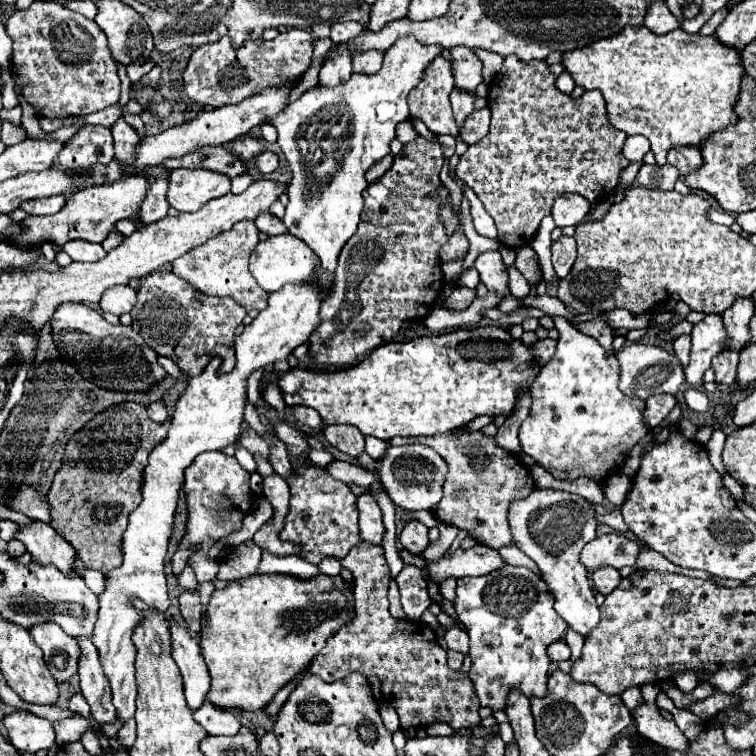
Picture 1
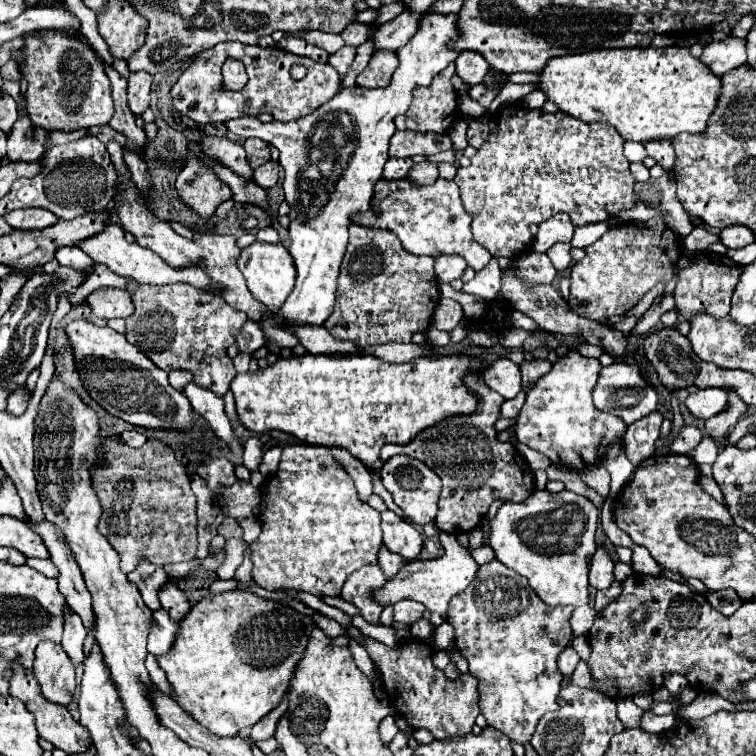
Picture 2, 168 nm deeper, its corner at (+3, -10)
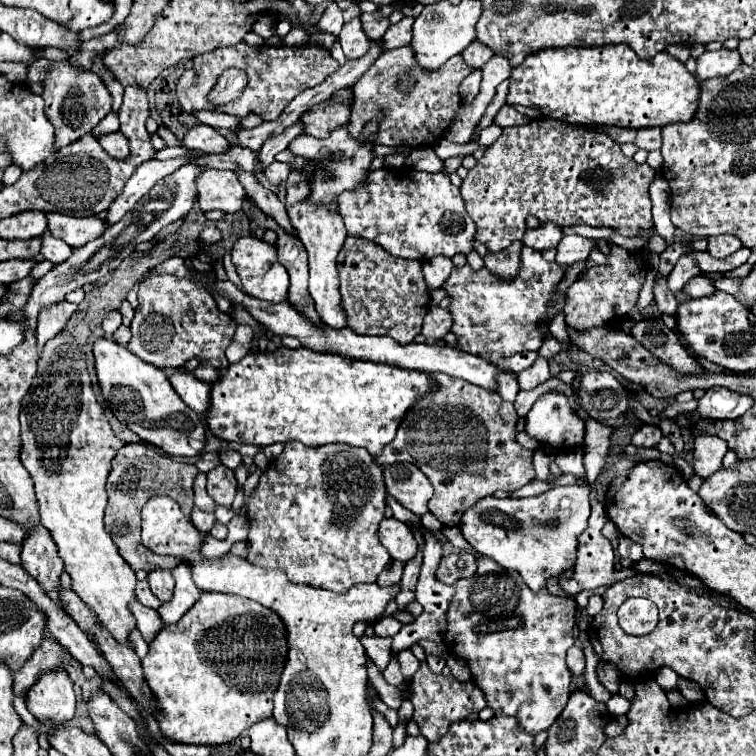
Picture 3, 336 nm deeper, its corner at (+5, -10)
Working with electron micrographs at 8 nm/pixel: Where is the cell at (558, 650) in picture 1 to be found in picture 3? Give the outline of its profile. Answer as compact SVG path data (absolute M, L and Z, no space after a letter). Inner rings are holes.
M578 645L570 647L570 651L568 651L568 655L566 655L566 663L568 663L568 669L570 669L574 675L582 675L582 673L584 673L584 665L586 665L582 647L578 647Z

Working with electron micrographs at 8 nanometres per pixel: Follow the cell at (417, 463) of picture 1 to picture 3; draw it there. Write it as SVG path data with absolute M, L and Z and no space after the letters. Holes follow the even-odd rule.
M394 463L384 469L388 493L406 509L416 515L428 511L428 501L432 497L432 485L414 463Z

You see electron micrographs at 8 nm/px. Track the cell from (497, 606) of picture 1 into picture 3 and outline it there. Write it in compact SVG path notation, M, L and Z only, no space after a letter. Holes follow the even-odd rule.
M478 557L478 571L472 579L454 583L456 595L448 607L448 627L444 643L452 655L468 661L474 683L484 691L494 715L510 715L530 733L548 729L562 713L570 697L572 673L566 667L566 651L574 645L576 603L566 597L550 595L546 589L530 591L516 571L504 569L490 557Z

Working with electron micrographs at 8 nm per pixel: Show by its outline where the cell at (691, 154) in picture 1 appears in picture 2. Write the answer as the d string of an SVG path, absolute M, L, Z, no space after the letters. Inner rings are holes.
M668 139L664 141L652 141L644 145L648 155L658 161L658 165L664 167L666 173L672 173L672 167L676 167L676 151Z

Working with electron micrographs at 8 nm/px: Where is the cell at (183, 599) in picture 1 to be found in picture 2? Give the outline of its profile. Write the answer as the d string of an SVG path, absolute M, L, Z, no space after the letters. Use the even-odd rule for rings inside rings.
M168 583L162 591L160 591L160 603L162 607L168 609L170 619L180 623L184 619L184 615L190 611L190 601L184 595L184 591L180 591L176 585Z

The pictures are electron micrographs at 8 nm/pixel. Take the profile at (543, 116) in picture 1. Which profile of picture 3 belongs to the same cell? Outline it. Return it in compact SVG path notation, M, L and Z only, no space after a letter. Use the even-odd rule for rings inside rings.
M534 119L528 125L504 129L502 137L490 145L478 165L470 169L462 183L462 199L466 203L466 213L476 223L476 241L484 243L490 251L502 251L512 241L522 239L528 215L538 217L542 223L552 221L558 227L610 227L618 235L636 237L638 231L654 229L648 187L656 175L658 171L648 163L638 165L634 159L626 157L620 151L620 145L614 143L608 135L584 131L576 125L560 123L556 119Z

